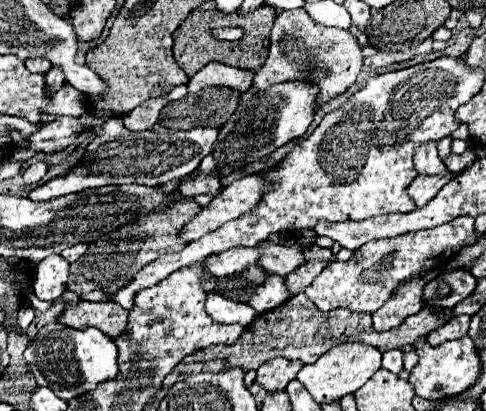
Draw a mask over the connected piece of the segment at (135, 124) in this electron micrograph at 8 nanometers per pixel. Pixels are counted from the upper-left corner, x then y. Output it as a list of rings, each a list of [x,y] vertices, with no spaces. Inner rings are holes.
[[[176,85],[170,93],[158,97],[158,99],[150,99],[146,103],[142,103],[136,111],[130,111],[126,113],[122,119],[124,119],[124,125],[132,131],[144,131],[144,129],[152,129],[152,125],[158,121],[158,115],[160,111],[168,105],[168,103],[174,103],[178,99],[182,99],[184,95],[188,93],[186,85]]]

